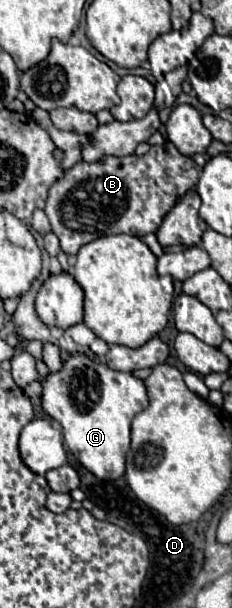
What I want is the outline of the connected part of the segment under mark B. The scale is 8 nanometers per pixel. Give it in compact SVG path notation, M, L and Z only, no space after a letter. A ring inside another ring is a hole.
M169 141L151 147L141 157L105 157L101 163L79 161L49 189L45 213L61 241L61 249L67 255L75 255L79 247L99 237L117 233L143 237L155 233L175 201L195 187L199 173L201 167L181 155Z

